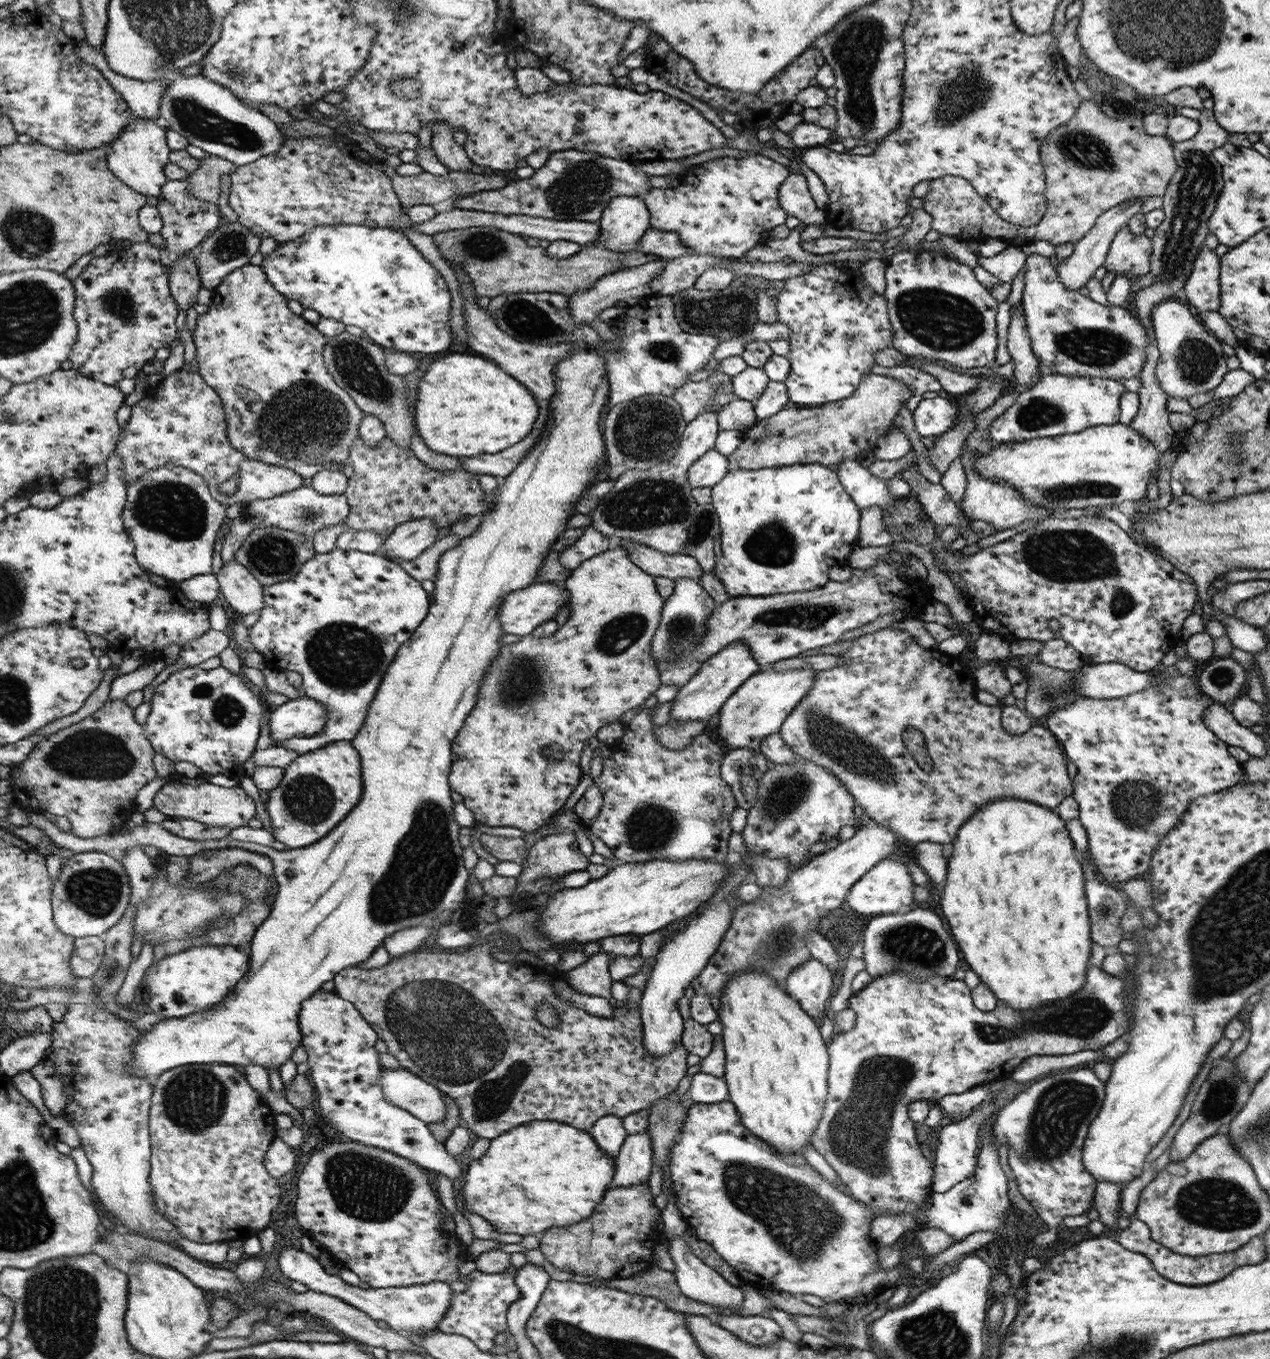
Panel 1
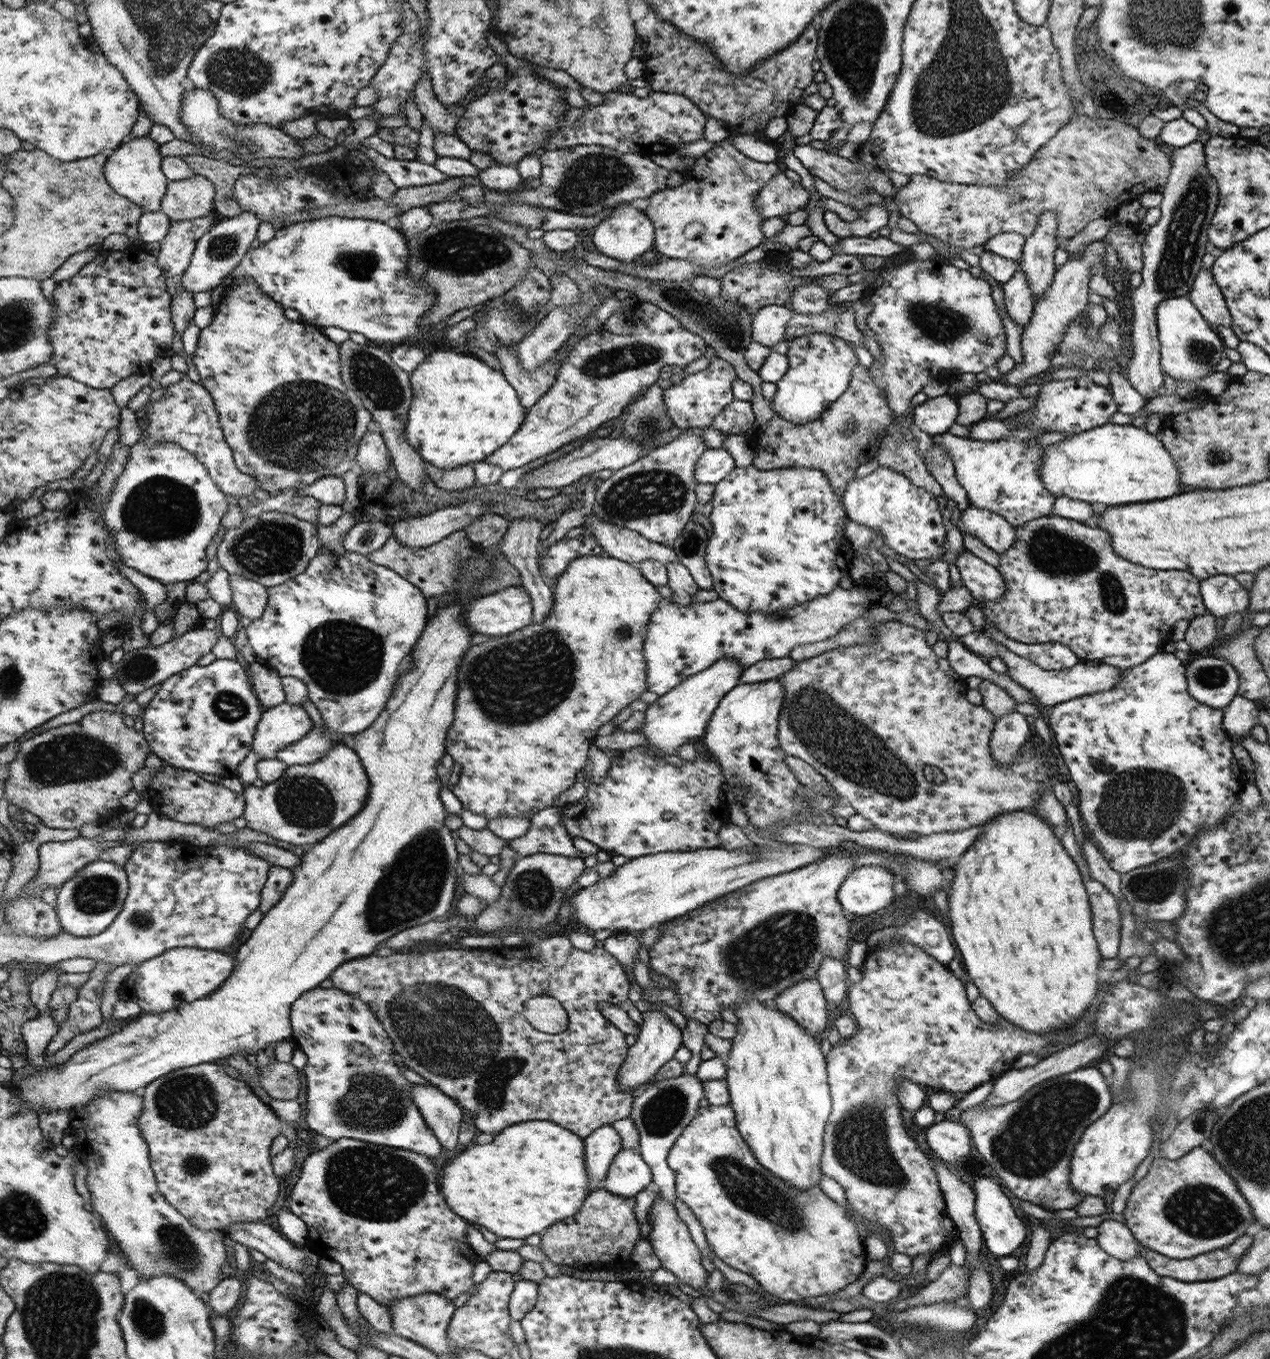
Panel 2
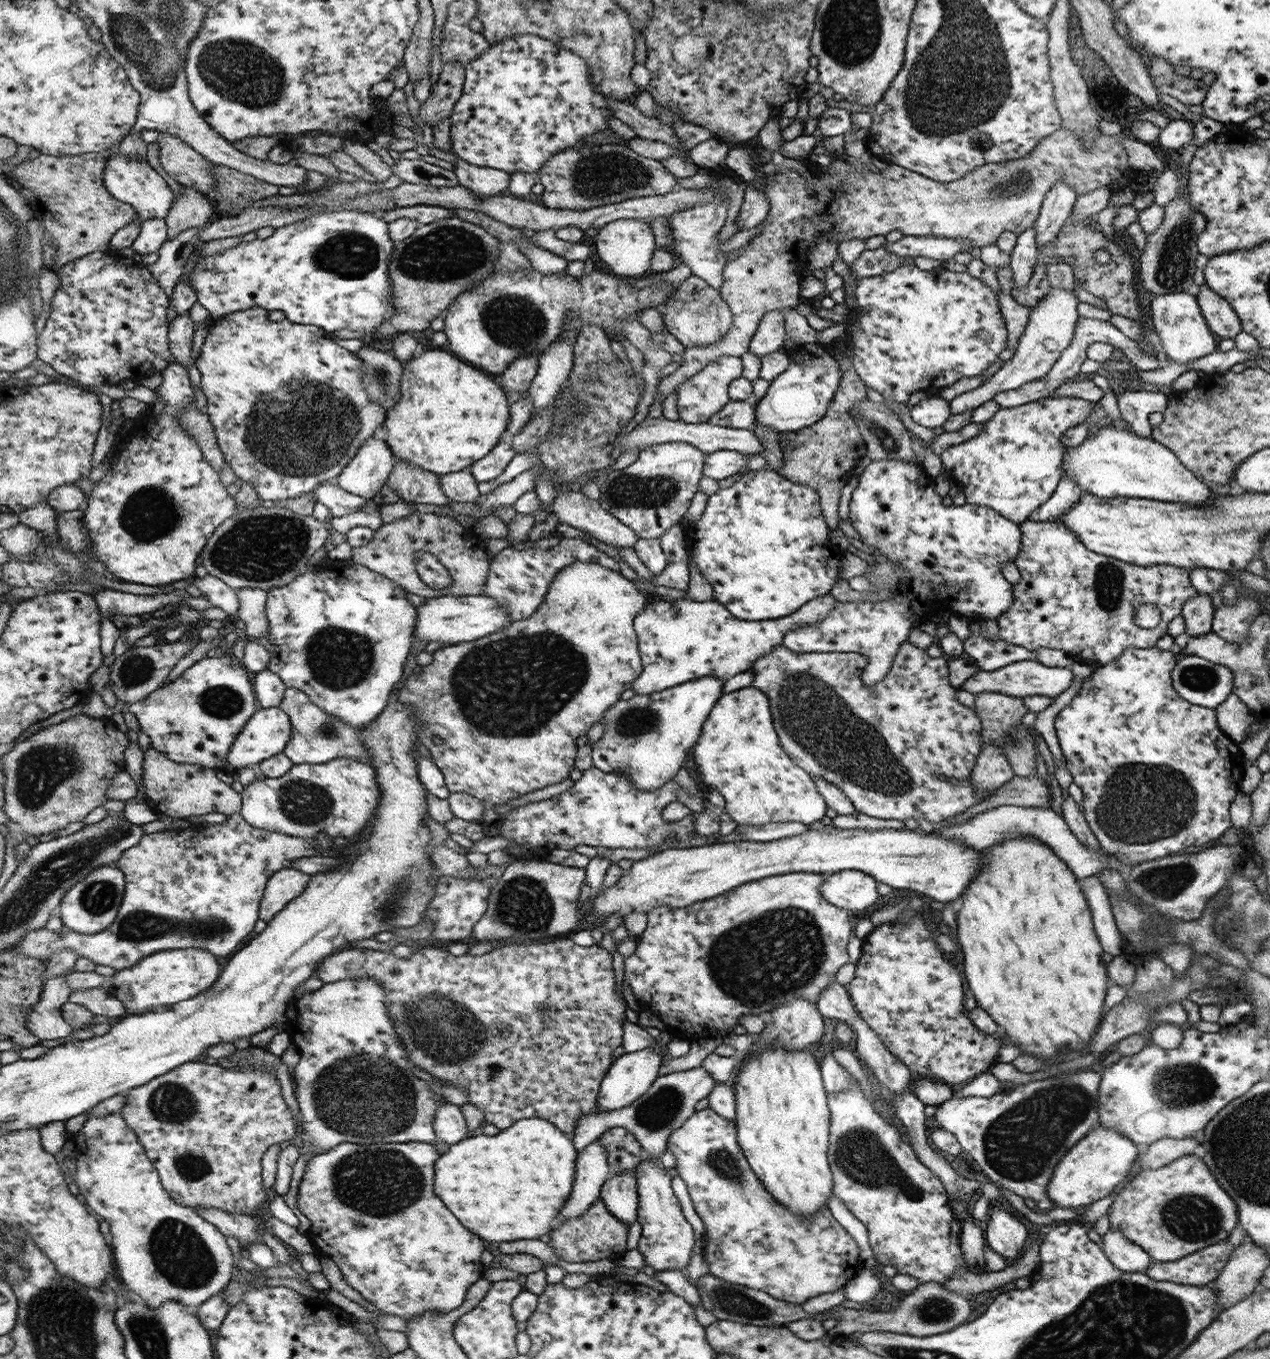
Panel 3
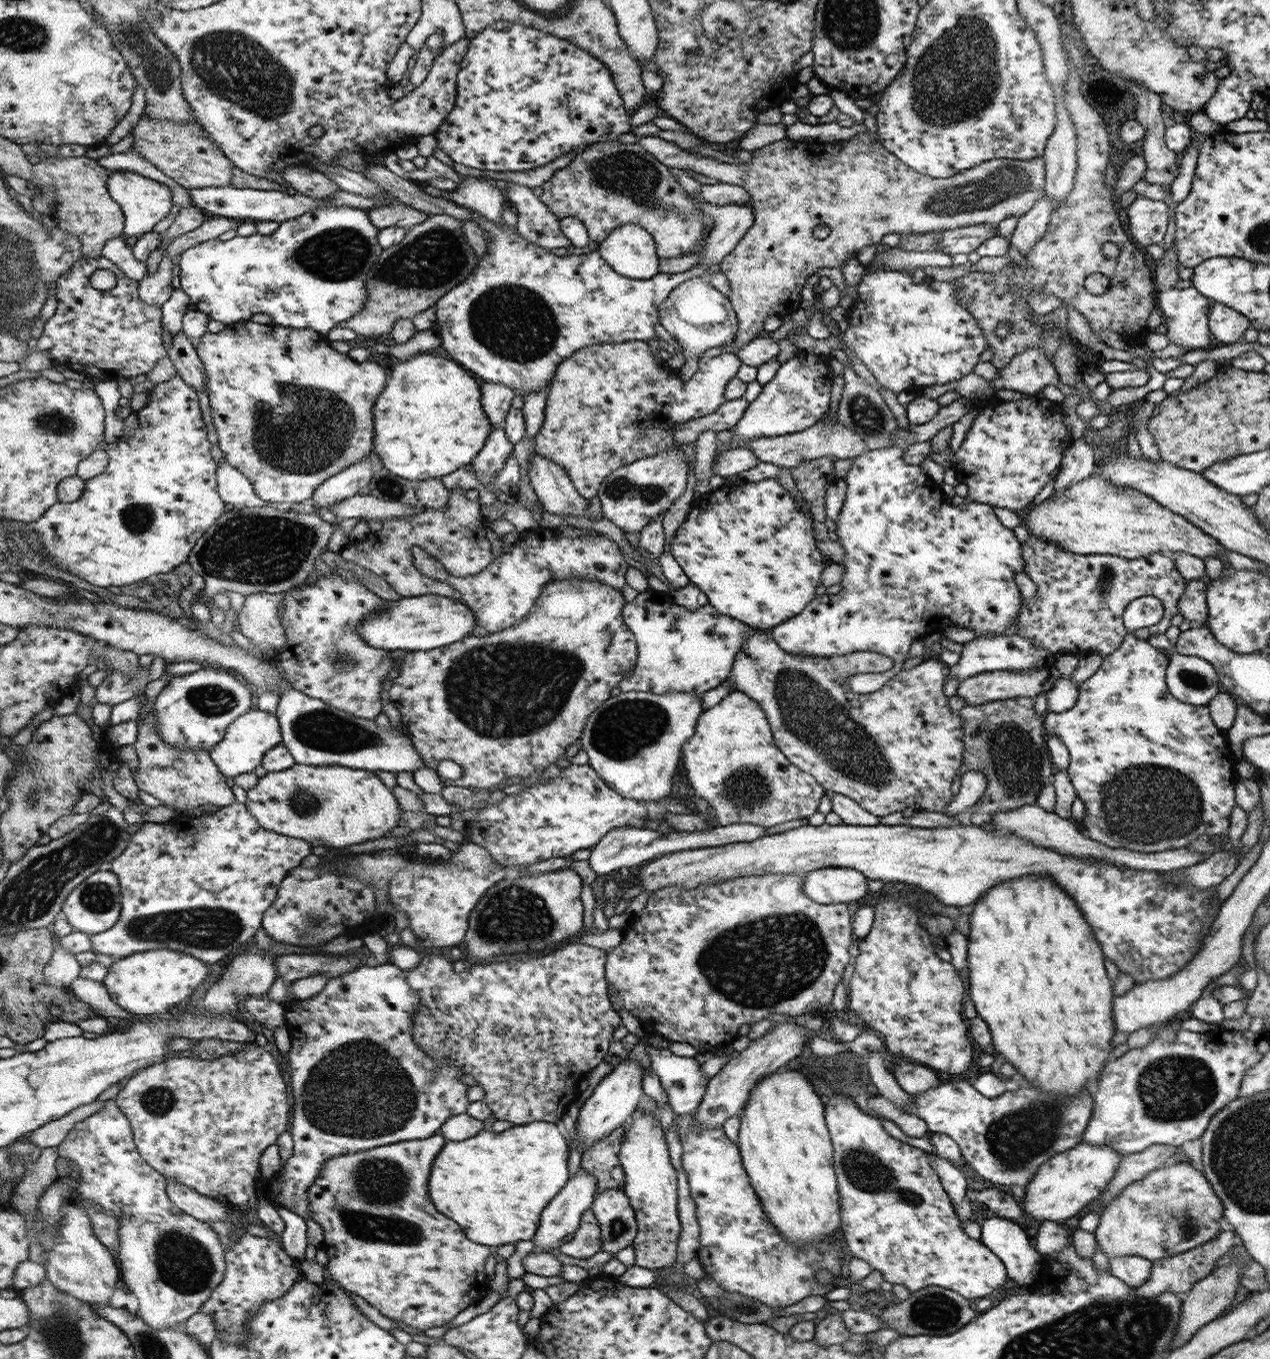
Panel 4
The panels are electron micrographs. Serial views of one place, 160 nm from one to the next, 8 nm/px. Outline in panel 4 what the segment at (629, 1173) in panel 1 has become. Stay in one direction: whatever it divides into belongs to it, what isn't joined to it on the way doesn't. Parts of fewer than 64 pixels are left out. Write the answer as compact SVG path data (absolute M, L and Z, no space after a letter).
M606 1189L604 1192L596 1194L596 1200L593 1202L592 1209L601 1224L601 1242L602 1248L600 1252L608 1252L612 1256L630 1246L634 1236L636 1236L636 1222L634 1222L634 1209L631 1202L628 1202L628 1197L625 1191L618 1189Z

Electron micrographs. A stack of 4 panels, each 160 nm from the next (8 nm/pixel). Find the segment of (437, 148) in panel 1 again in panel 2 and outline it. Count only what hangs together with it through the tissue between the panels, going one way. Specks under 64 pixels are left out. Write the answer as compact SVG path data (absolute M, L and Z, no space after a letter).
M428 75L420 77L420 81L414 87L414 101L418 110L423 114L423 118L428 121L435 133L455 134L459 118L463 115L463 112L461 110L454 113L448 111L435 96L432 81L430 81Z

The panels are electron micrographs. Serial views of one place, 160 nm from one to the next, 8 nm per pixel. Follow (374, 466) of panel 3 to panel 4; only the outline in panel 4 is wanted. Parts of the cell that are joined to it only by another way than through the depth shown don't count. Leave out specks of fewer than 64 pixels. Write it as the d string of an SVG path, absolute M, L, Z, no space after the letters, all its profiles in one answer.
M373 453L357 462L356 465L349 466L348 469L322 482L313 493L315 514L331 515L333 504L357 496L360 488L369 486L375 473L373 465L378 464L382 462L379 456Z

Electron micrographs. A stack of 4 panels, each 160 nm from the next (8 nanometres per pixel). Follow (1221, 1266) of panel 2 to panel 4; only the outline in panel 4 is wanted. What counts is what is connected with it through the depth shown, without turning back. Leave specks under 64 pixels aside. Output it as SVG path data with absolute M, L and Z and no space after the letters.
M1224 1231L1216 1237L1202 1244L1188 1250L1182 1254L1153 1261L1150 1276L1148 1280L1139 1287L1134 1287L1134 1294L1144 1298L1150 1298L1154 1295L1159 1295L1165 1292L1186 1293L1188 1292L1199 1280L1206 1278L1216 1266L1216 1263L1222 1256L1230 1253L1233 1246L1240 1242L1237 1233L1232 1231Z

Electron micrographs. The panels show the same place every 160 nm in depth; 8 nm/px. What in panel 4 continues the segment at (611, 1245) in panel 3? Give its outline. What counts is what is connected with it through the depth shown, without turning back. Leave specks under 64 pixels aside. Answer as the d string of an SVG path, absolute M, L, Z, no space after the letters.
M591 1208L581 1218L581 1225L572 1236L572 1240L561 1244L559 1249L568 1257L589 1259L600 1252L602 1245L601 1224Z

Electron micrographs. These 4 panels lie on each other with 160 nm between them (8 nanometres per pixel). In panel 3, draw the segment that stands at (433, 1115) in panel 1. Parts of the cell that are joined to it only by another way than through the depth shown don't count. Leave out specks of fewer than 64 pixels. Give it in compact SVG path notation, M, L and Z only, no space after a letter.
M442 1103L441 1105L433 1122L437 1138L450 1145L458 1144L460 1140L472 1134L467 1129L464 1111L462 1107L453 1103Z

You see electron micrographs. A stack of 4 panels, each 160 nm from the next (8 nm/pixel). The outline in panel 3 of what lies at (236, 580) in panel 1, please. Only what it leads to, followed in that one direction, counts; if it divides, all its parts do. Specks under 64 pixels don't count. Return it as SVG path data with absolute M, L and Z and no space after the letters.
M248 587L237 589L239 598L238 616L246 624L241 635L249 639L268 638L268 619L266 616L267 591Z

